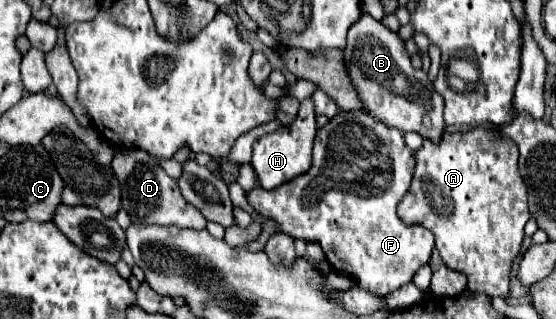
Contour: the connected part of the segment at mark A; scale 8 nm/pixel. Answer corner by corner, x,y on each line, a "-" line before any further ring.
473,128
473,130
465,130
465,132
445,132
441,144
433,144
431,140
423,140
423,146
415,152
417,166
415,166
415,174
413,174
409,194
405,194
403,200
397,206
397,216
403,224
421,224
421,226
429,228
435,234
435,244
437,244
437,250
441,254
445,266
451,268
451,270
463,272
467,276
467,282
469,282
467,288
471,288
475,292
485,292
489,296
499,296
499,298
507,298
507,294
509,294
513,260
521,252
521,242
523,242
523,236
525,236
525,224
531,218
531,212
527,208
527,186
525,186
523,176
519,172
517,158
519,158
519,150
517,150
515,142
505,138
505,136
499,136
493,128

